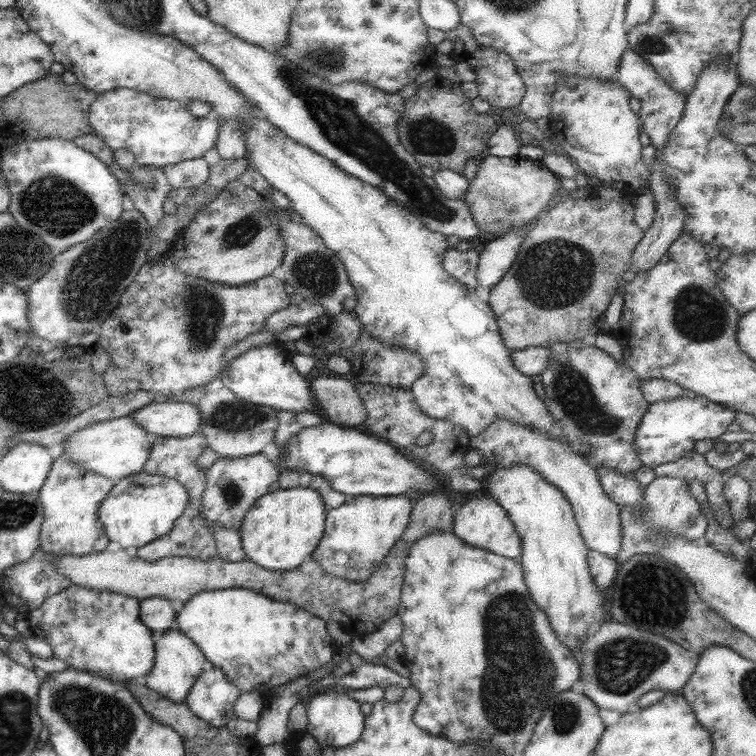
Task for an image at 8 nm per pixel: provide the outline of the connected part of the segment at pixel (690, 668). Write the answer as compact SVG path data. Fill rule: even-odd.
M608 618L602 624L588 628L580 648L580 679L583 682L578 690L599 709L618 710L621 714L638 709L636 700L646 692L662 690L672 693L682 688L692 677L698 661L696 654L664 636L654 636L627 624L610 622Z

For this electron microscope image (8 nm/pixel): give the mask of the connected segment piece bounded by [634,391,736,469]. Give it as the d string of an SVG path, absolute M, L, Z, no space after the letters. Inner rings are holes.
M688 391L688 396L649 403L634 437L634 448L644 466L655 469L694 451L694 444L704 438L718 438L732 422L736 422L736 411Z

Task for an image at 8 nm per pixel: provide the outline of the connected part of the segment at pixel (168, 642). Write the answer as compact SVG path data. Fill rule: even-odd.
M172 628L156 635L154 659L155 666L147 675L146 686L171 701L184 703L194 681L203 672L202 666L206 662L206 657L202 651L183 632Z

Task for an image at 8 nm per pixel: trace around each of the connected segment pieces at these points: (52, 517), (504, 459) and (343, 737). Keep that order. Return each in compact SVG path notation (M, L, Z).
M68 455L54 459L50 472L39 490L38 499L43 510L43 522L39 547L57 558L64 556L86 556L104 551L109 539L98 518L98 507L112 490L112 481L78 467Z
M496 419L479 436L471 436L469 446L479 452L483 464L490 469L522 464L536 470L546 482L561 490L572 505L580 535L588 551L600 552L613 560L617 558L621 546L620 505L606 495L598 479L596 467L593 467L582 454L576 453L571 445L560 443L554 437L538 433L516 421Z
M342 688L334 690L322 690L320 695L315 695L306 701L308 724L304 733L312 734L320 744L333 747L345 747L356 742L365 727L366 716L360 709L360 703L348 696Z

